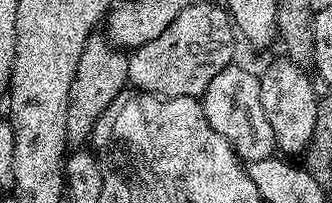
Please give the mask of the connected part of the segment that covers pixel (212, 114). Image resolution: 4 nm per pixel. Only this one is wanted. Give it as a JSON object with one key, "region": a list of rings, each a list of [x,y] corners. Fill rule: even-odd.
{"region":[[[233,63],[210,79],[202,104],[210,127],[229,141],[241,162],[247,163],[273,156],[277,152],[276,136],[270,127],[270,119],[266,119],[266,111],[262,111],[259,76],[248,69],[239,69],[238,65]]]}

